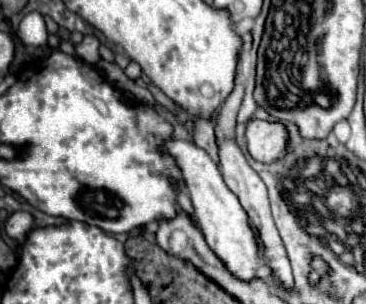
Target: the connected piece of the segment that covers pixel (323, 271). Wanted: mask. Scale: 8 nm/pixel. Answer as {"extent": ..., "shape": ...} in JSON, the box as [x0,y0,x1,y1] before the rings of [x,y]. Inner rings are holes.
{"extent":[308,255,330,285],"shape":[[[314,255],[312,259],[310,259],[310,273],[308,273],[308,281],[310,281],[310,285],[316,285],[322,277],[326,277],[330,273],[330,267],[328,267],[328,263],[322,259],[322,257],[318,257],[318,255]]]}

